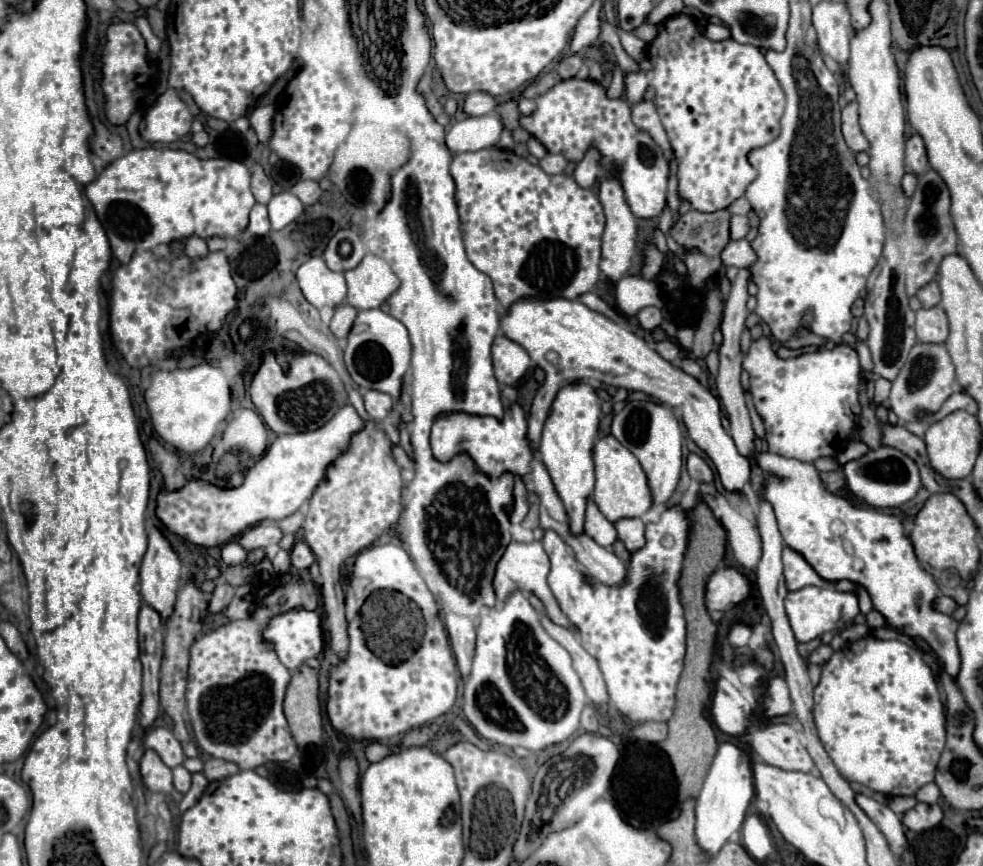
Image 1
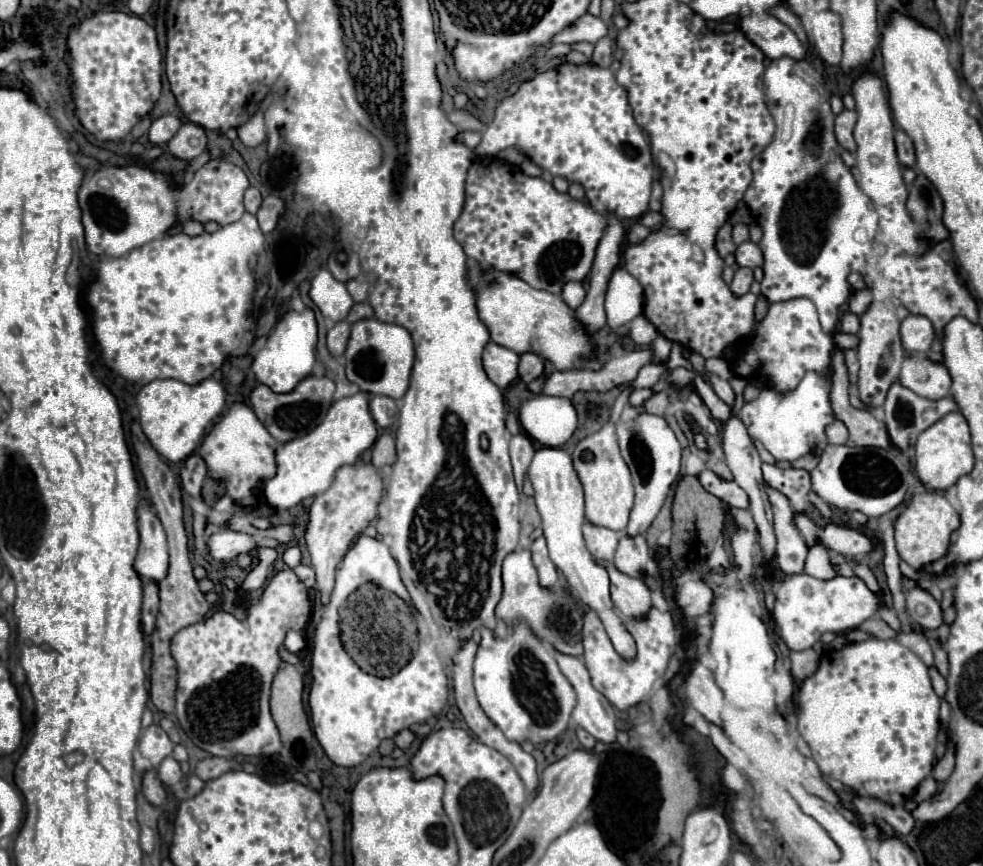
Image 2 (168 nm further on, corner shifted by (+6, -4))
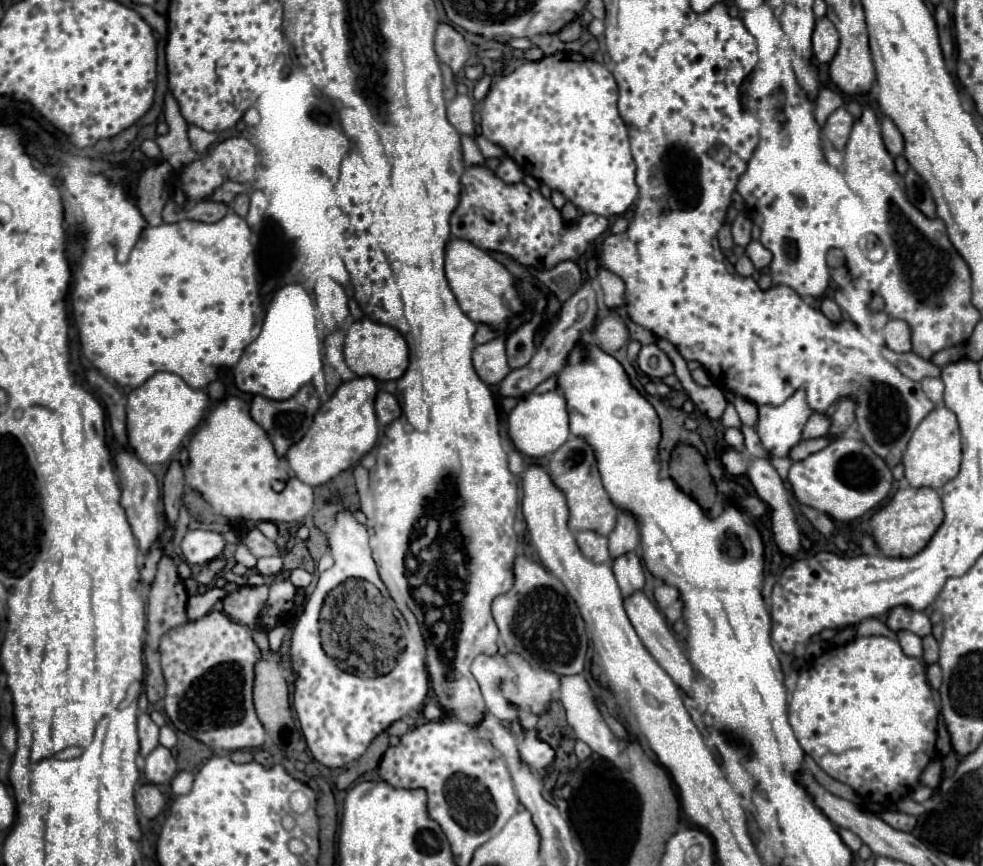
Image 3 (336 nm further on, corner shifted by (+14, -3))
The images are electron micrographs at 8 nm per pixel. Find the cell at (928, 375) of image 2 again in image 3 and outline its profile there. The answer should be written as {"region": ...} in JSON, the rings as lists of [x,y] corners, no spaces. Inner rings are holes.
{"region":[[[923,378],[921,388],[927,394],[927,398],[933,400],[935,404],[943,402],[943,382],[939,378]]]}

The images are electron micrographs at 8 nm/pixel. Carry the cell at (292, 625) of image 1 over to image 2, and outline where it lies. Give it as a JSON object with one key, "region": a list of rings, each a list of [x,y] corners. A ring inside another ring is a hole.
{"region":[[[287,631],[285,635],[285,641],[283,641],[283,647],[289,651],[289,653],[301,653],[305,647],[307,647],[307,641],[305,641],[305,635],[301,631]]]}

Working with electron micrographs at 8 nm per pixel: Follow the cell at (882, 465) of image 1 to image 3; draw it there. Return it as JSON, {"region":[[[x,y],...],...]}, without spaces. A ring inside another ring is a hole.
{"region":[[[845,436],[831,440],[827,448],[807,456],[805,460],[793,462],[787,480],[791,484],[791,494],[799,504],[827,512],[839,522],[861,518],[885,500],[893,484],[891,468],[863,440]]]}

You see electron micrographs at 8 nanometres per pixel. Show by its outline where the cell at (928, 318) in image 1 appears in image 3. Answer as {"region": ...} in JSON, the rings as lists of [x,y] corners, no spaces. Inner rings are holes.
{"region":[[[889,320],[885,330],[885,346],[893,352],[909,352],[911,350],[911,330],[903,320]]]}

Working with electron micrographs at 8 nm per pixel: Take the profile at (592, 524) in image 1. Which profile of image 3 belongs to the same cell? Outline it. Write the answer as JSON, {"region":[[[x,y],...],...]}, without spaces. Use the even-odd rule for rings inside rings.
{"region":[[[587,530],[587,532],[577,532],[575,540],[585,558],[589,558],[593,562],[609,562],[611,560],[605,536],[599,536],[599,534]]]}

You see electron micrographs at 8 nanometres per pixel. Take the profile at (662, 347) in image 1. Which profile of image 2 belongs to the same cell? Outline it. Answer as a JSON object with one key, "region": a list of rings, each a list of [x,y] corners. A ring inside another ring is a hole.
{"region":[[[639,349],[623,355],[613,355],[599,371],[555,371],[545,383],[543,393],[571,399],[577,391],[611,391],[617,385],[631,383],[637,377],[637,371],[649,363],[655,363],[653,349]]]}

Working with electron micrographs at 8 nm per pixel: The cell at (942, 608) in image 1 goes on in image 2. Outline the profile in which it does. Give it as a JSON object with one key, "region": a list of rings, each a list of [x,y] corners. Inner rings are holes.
{"region":[[[919,587],[911,589],[907,595],[907,613],[911,615],[913,623],[929,631],[935,631],[943,623],[941,605],[927,591]]]}

